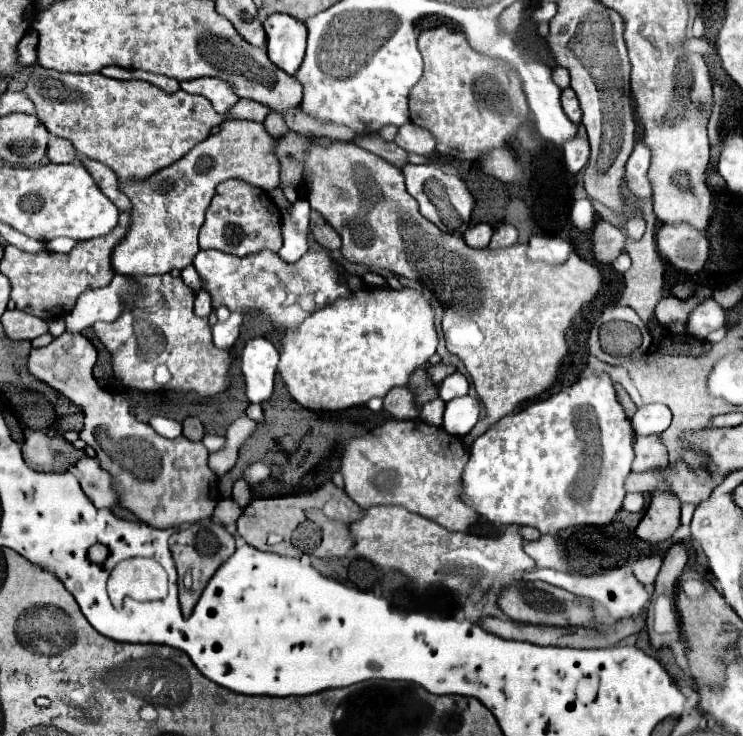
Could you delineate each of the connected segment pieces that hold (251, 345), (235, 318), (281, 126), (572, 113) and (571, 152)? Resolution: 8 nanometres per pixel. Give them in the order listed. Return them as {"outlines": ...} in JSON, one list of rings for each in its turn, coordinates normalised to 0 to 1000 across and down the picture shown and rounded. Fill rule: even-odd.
{"outlines":[[[[342,459],[328,470],[326,508],[336,546],[355,546],[366,538],[376,488],[374,474],[358,459]]],[[[310,427],[310,432],[304,438],[293,438],[285,446],[285,457],[288,457],[288,470],[291,473],[310,473],[320,454],[323,454],[323,440],[326,440],[326,429],[323,427]]],[[[363,155],[358,163],[355,163],[355,174],[358,179],[363,179],[366,188],[377,188],[388,179],[388,171],[382,166],[382,160],[377,160],[377,155]]],[[[762,120],[756,122],[756,147],[759,152],[764,155],[764,160],[775,168],[781,168],[781,160],[783,160],[783,152],[781,152],[781,144],[778,144],[778,133],[773,128],[770,120]]],[[[775,185],[767,193],[762,193],[762,198],[759,198],[759,223],[762,223],[762,231],[767,236],[778,236],[783,231],[783,226],[789,226],[791,212],[794,212],[794,198],[791,198],[789,188]]]]}

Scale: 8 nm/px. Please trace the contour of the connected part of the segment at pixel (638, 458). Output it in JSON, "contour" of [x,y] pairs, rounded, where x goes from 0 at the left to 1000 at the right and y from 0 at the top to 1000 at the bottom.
{"contour":[[[886,590],[878,592],[856,592],[853,598],[853,641],[891,639],[899,633],[899,614]]]}

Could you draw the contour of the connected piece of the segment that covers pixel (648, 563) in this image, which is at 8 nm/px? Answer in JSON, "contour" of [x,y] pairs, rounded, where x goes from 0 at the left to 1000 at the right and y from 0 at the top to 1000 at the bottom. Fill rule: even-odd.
{"contour":[[[880,753],[880,755],[867,755],[859,758],[851,772],[853,772],[853,783],[867,793],[867,796],[878,796],[880,793],[880,783],[886,780],[891,766],[891,755]]]}

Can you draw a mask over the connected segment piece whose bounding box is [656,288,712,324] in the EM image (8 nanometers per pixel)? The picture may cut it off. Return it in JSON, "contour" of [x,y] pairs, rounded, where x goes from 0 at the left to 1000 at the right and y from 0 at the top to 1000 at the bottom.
{"contour":[[[939,391],[937,402],[931,402],[929,408],[913,408],[907,402],[896,402],[883,413],[883,432],[888,440],[902,440],[902,438],[923,438],[929,421],[939,413],[942,405],[956,402],[958,394],[956,391]]]}

